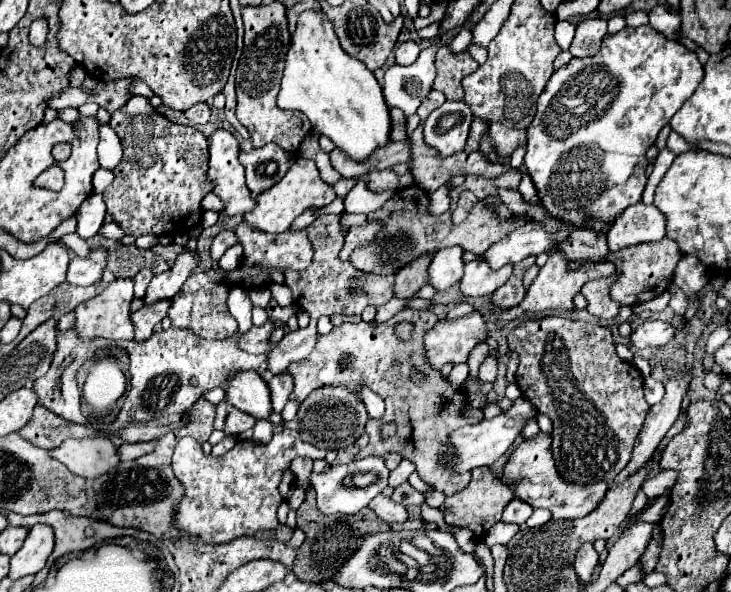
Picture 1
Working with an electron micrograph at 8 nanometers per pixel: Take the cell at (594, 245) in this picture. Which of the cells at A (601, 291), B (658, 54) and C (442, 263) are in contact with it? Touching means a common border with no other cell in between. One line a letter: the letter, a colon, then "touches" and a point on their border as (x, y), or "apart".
A: apart
B: touches (596, 231)
C: apart

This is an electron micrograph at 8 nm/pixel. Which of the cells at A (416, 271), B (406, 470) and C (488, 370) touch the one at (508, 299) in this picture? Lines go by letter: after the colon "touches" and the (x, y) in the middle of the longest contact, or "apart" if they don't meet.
A: apart
B: apart
C: apart

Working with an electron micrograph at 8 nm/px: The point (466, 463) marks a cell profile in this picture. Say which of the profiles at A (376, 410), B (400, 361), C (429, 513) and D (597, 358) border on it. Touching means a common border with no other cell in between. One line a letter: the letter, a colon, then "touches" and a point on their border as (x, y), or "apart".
A: apart
B: touches (458, 428)
C: apart
D: touches (531, 402)

